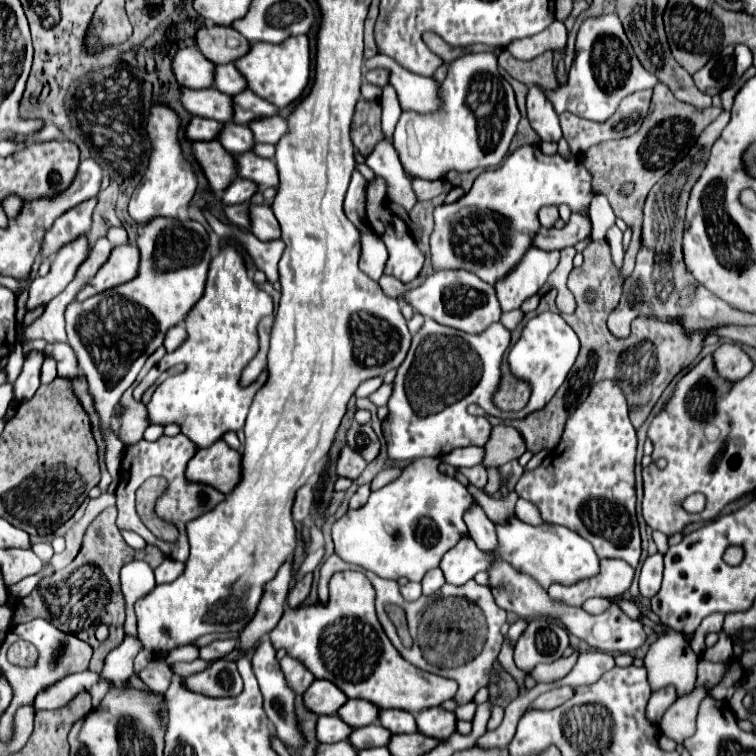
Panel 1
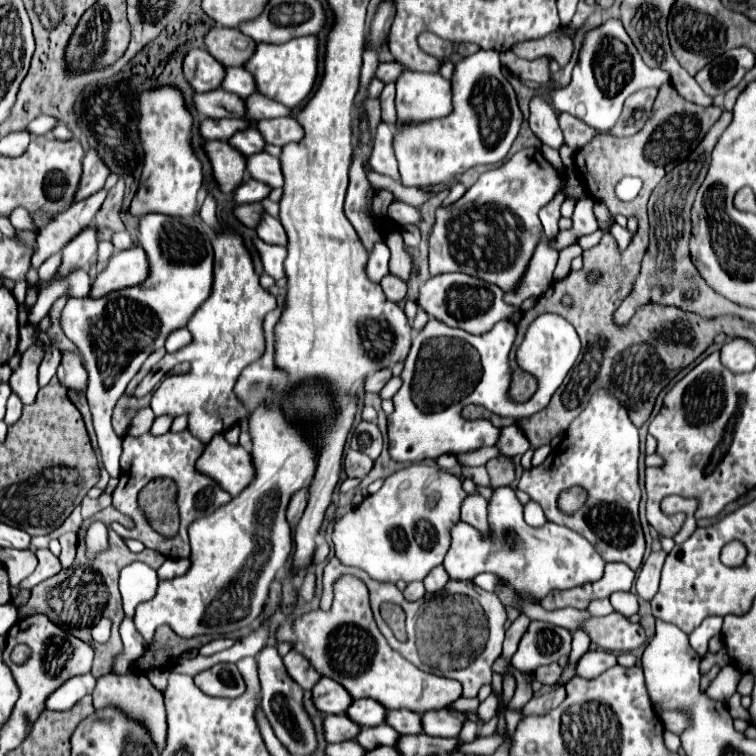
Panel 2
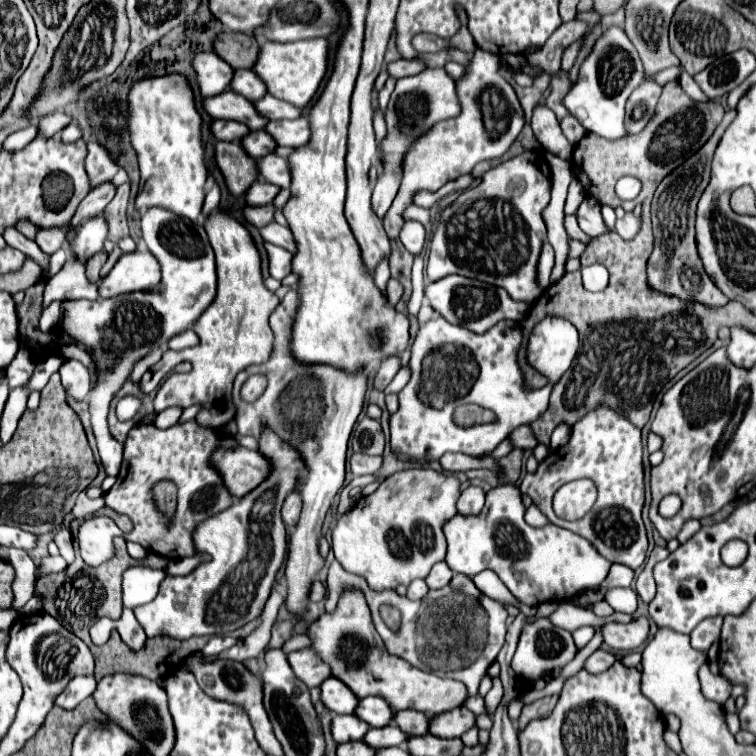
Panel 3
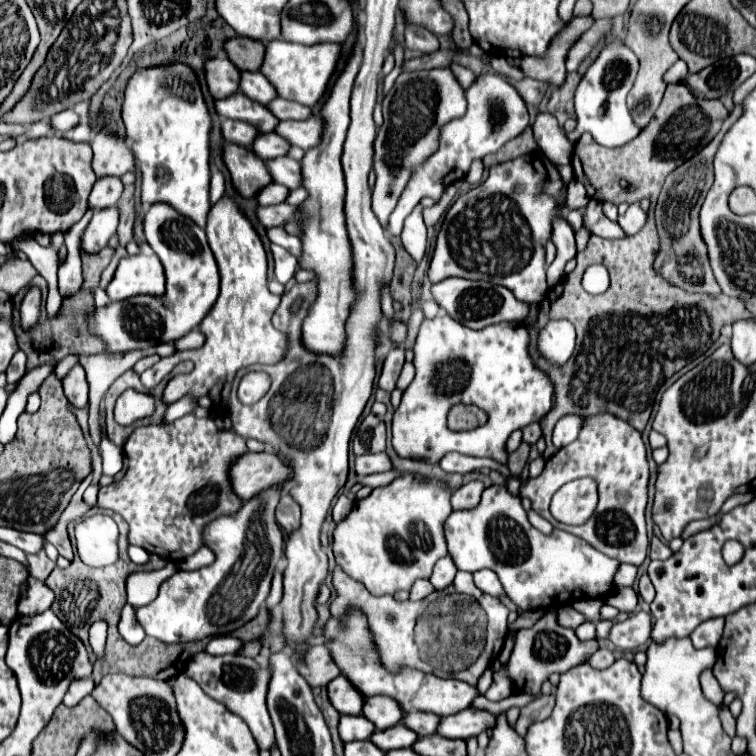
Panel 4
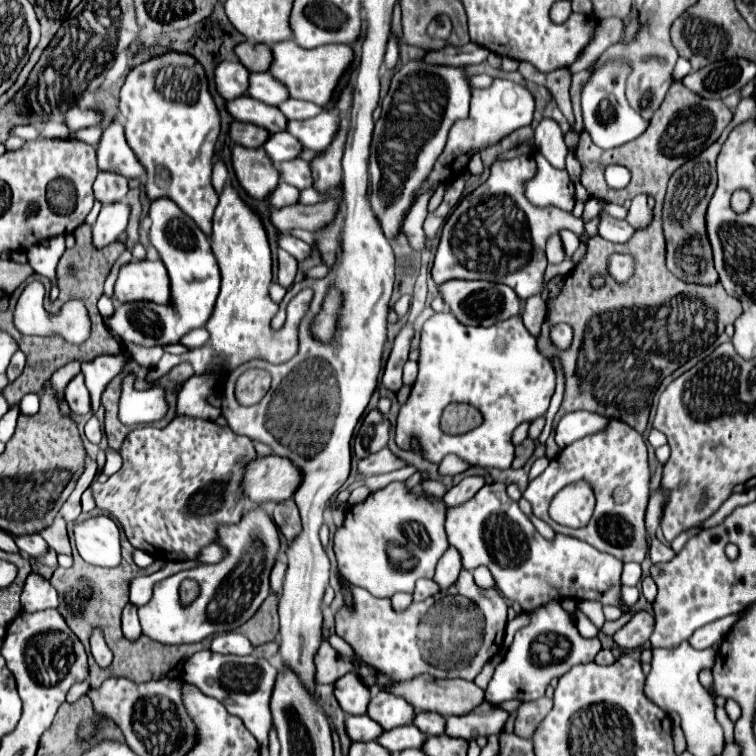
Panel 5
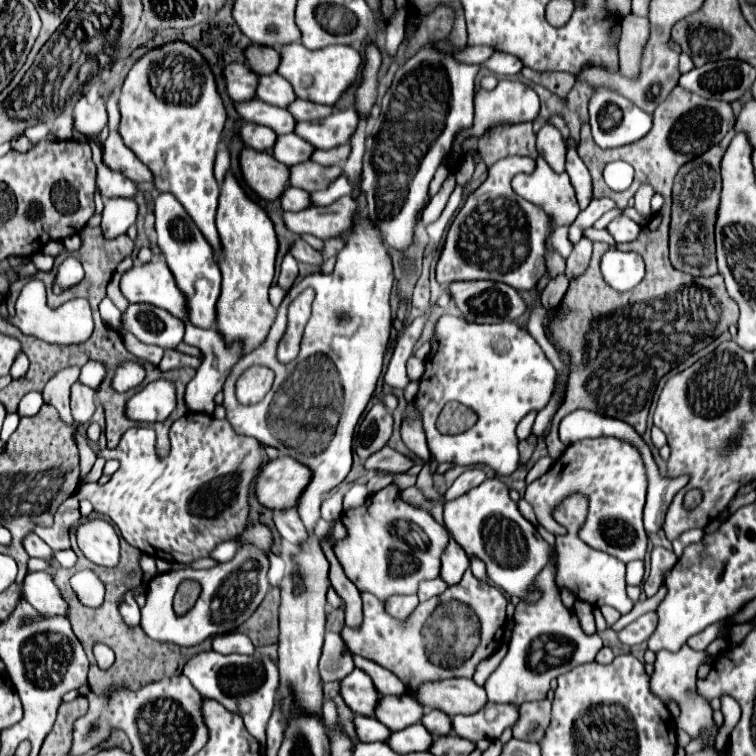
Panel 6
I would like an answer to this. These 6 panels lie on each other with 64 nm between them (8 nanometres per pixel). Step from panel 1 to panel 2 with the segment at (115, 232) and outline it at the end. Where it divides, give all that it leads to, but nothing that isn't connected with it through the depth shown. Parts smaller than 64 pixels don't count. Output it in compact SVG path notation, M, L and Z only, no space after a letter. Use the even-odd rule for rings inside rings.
M116 232L116 234L112 236L112 244L114 244L116 252L122 252L122 250L128 250L128 248L134 246L128 232Z

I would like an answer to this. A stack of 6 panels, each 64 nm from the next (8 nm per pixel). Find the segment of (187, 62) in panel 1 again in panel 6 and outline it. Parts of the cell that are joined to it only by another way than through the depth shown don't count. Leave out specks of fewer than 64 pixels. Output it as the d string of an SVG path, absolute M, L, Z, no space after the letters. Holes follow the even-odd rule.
M230 64L224 70L224 76L226 76L228 96L234 102L246 102L246 100L254 100L256 98L256 86L258 86L260 76L256 72L252 72L248 66Z

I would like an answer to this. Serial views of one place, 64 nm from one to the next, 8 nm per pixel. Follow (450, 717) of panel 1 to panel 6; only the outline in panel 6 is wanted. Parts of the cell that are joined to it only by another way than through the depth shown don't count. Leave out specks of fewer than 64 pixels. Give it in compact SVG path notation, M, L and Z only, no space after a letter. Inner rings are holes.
M488 702L480 712L470 716L452 716L454 734L478 742L478 740L498 740L500 734L514 726L520 718L518 706L514 704L494 704Z

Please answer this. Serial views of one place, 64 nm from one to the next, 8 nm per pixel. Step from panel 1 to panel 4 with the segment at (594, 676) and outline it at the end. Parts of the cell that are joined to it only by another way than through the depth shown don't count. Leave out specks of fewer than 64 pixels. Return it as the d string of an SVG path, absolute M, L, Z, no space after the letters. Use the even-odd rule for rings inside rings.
M600 648L594 656L592 656L592 660L590 660L590 666L594 666L594 668L606 668L606 666L610 666L612 662L614 662L616 658L614 658L614 654L610 652L610 650L606 650L606 648Z

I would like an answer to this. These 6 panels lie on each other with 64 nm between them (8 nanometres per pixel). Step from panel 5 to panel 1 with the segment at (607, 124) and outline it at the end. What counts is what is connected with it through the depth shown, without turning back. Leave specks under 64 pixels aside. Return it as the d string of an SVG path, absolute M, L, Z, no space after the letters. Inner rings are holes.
M604 14L598 18L588 18L580 26L580 32L576 38L576 58L574 58L572 70L568 74L566 86L558 87L555 90L540 88L546 94L546 98L552 102L552 106L558 114L572 112L580 118L602 124L612 118L612 114L616 112L622 98L626 98L628 94L632 94L636 90L654 88L658 82L660 82L658 76L648 72L640 64L624 28L622 28L620 18L616 14Z

